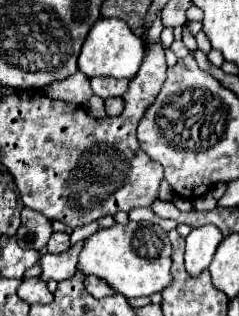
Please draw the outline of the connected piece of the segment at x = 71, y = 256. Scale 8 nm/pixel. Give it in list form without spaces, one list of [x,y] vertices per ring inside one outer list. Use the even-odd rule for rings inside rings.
[[[82,242],[76,244],[76,246],[72,246],[72,248],[68,248],[68,252],[44,254],[44,256],[40,258],[40,264],[42,264],[42,278],[44,278],[44,280],[56,278],[56,280],[60,282],[60,280],[66,280],[66,278],[74,276],[80,250],[82,250]]]

